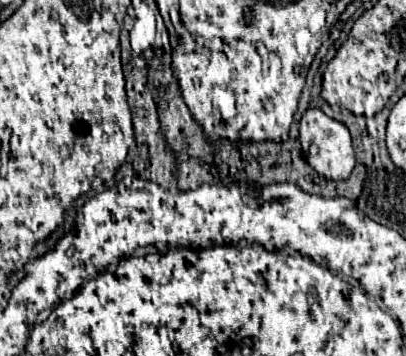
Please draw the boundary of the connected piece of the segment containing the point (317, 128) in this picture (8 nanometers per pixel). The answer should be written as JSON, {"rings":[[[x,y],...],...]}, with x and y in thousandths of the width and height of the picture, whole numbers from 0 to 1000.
{"rings":[[[756,306],[756,317],[741,329],[736,374],[741,374],[736,390],[741,390],[751,447],[786,492],[820,503],[820,508],[840,508],[865,492],[874,469],[874,424],[865,407],[865,379],[845,346],[805,329],[791,306]]]}

